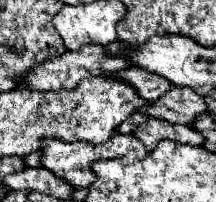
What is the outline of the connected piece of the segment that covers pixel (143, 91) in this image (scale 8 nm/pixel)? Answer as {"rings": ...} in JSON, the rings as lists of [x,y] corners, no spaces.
{"rings":[[[128,67],[118,73],[110,73],[108,77],[124,79],[124,83],[132,83],[132,87],[136,87],[136,93],[140,93],[140,97],[148,99],[148,101],[158,99],[172,87],[172,83],[166,83],[166,79],[160,79],[158,75],[152,75],[138,67]]]}

